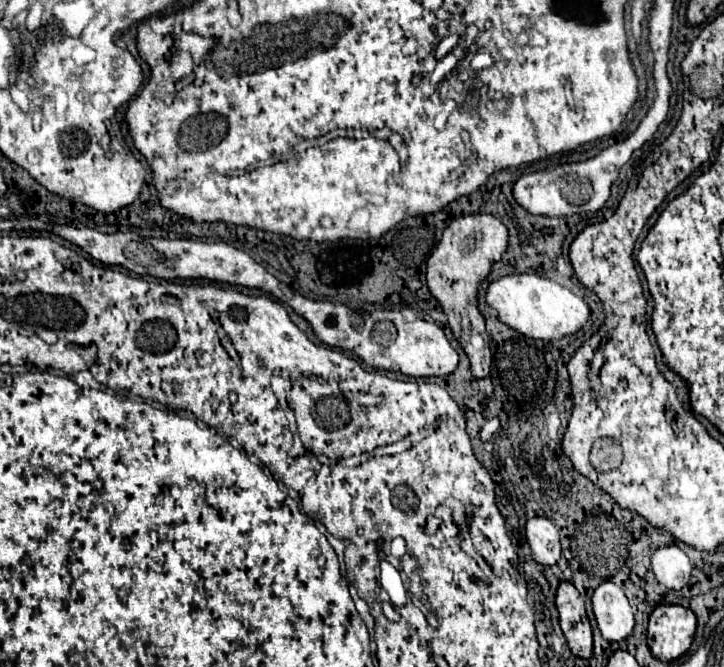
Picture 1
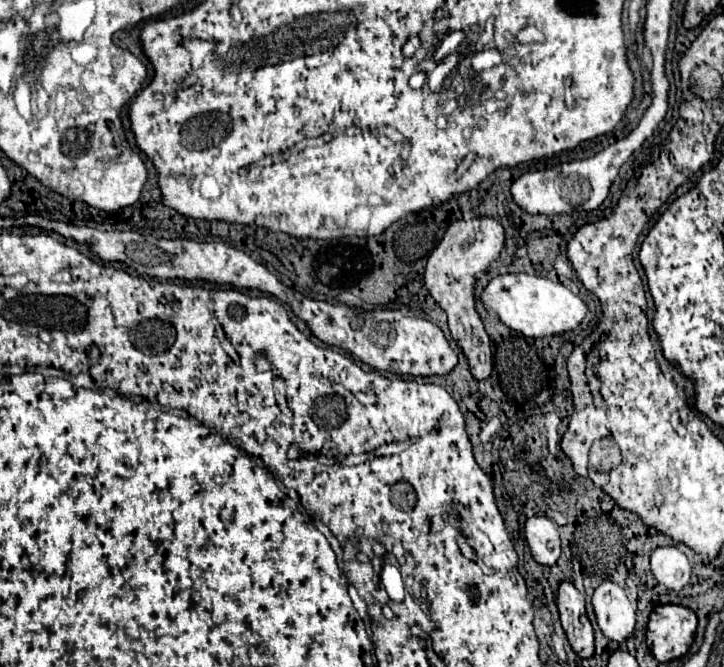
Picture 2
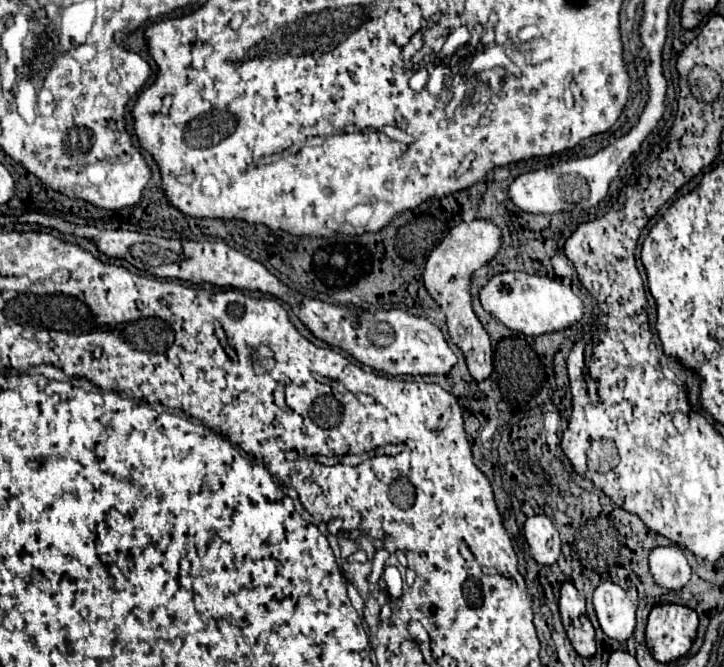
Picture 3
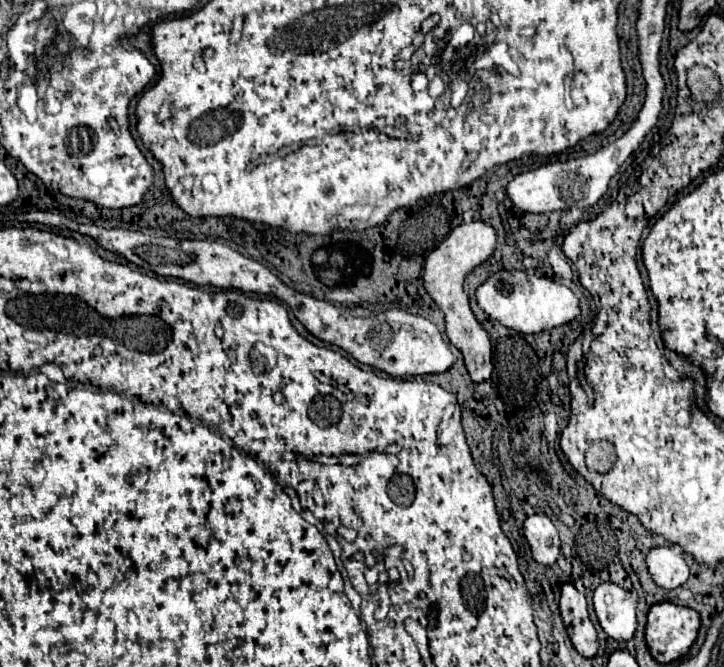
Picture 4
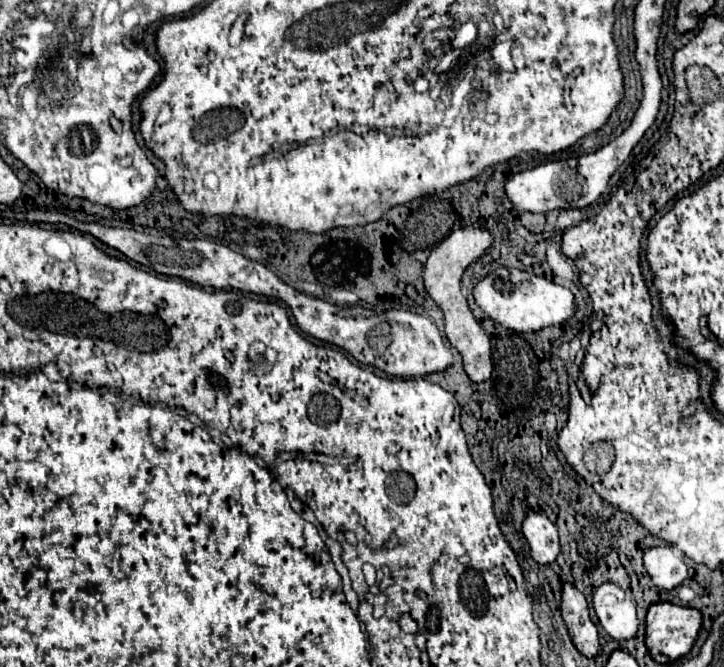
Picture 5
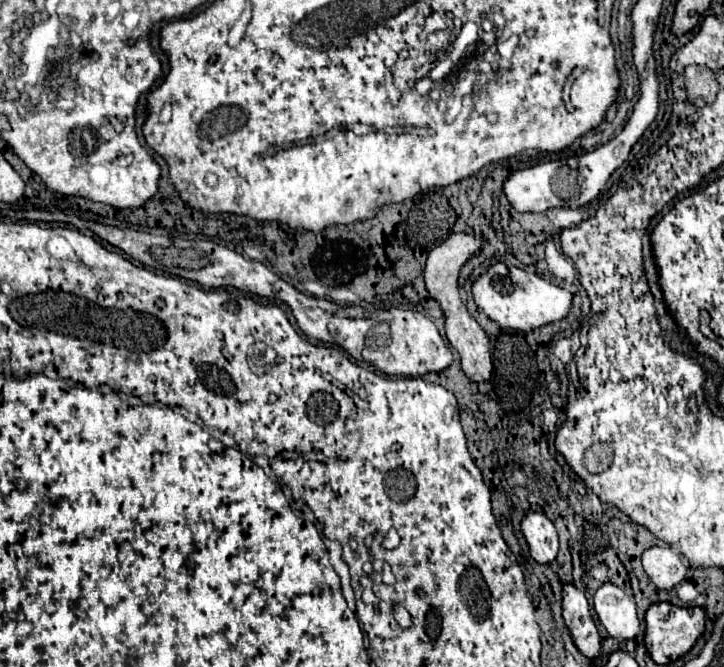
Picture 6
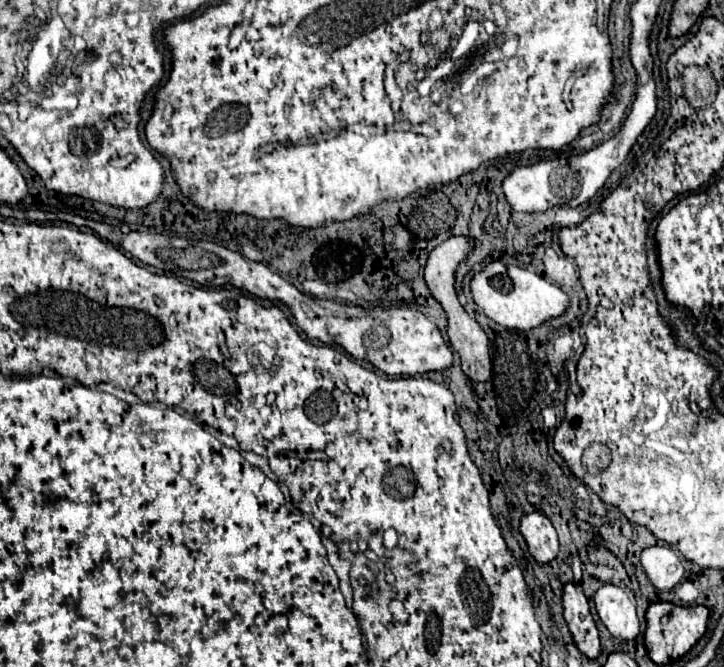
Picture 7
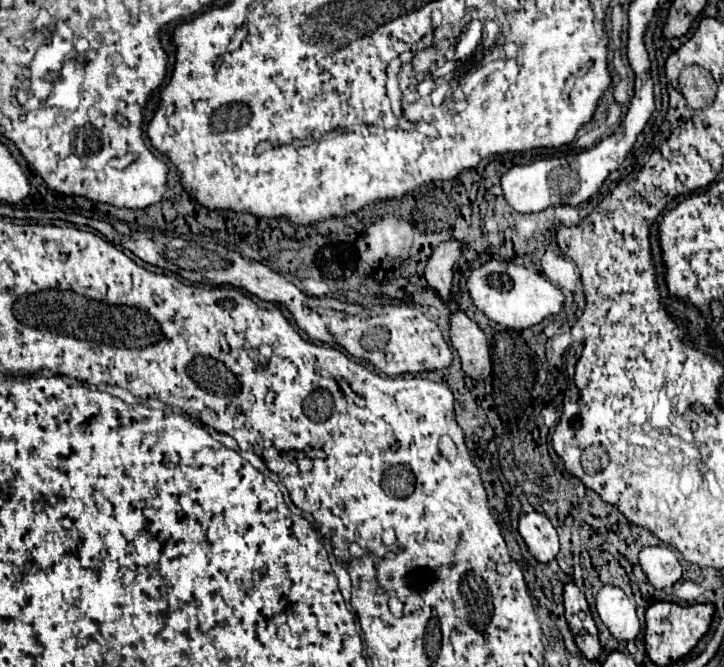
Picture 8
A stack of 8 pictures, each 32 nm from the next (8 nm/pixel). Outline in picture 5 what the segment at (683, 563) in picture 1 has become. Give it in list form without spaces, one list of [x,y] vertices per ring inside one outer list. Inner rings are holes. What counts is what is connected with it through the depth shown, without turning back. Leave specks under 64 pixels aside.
[[[672,546],[648,548],[644,552],[644,568],[652,582],[662,590],[672,590],[688,578],[688,568],[682,554]]]

